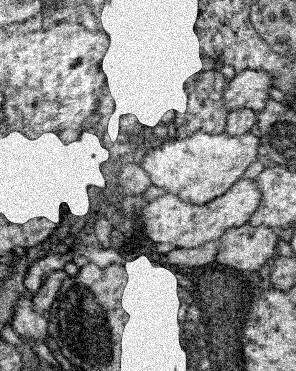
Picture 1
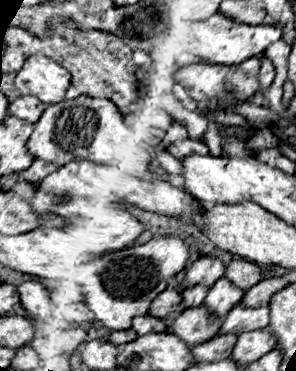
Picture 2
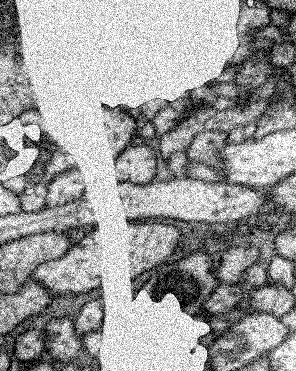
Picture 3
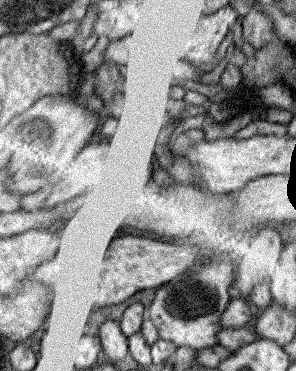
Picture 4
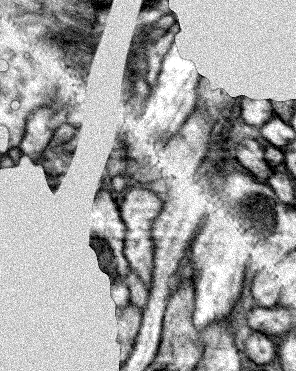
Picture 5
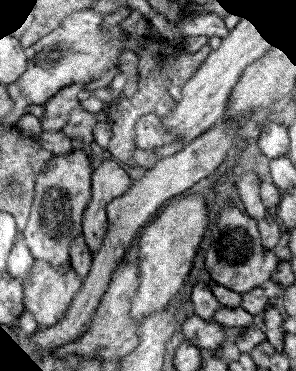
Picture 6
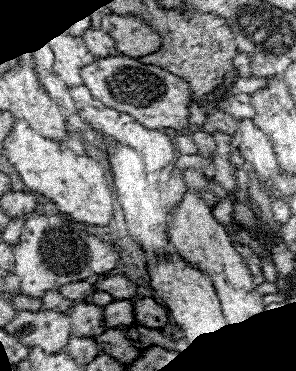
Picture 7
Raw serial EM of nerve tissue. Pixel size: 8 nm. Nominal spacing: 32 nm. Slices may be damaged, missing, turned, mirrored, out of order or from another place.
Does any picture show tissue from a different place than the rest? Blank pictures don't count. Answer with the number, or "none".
1

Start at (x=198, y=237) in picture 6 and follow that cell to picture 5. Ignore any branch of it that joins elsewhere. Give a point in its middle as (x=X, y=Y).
(x=220, y=253)

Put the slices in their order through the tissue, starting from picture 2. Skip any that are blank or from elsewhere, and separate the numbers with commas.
2, 7, 4, 5, 3, 6

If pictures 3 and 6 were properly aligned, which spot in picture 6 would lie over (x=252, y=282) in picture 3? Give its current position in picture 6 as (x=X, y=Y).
(x=272, y=203)

